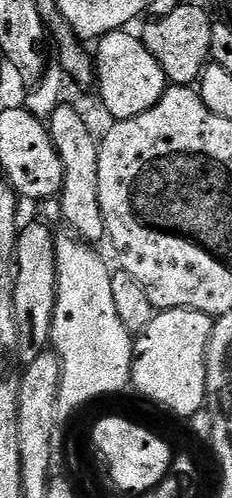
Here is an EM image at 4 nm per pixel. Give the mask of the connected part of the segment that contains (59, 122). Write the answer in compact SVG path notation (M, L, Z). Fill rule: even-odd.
M61 101L46 122L58 149L58 157L62 157L64 166L64 190L58 196L63 222L68 222L84 238L81 240L96 245L96 242L100 238L103 240L106 235L98 199L100 145L97 136L92 136L92 127L84 120L83 113L78 108L71 107L68 101Z

